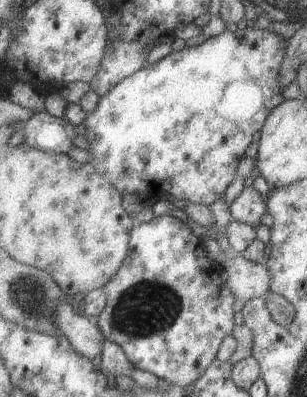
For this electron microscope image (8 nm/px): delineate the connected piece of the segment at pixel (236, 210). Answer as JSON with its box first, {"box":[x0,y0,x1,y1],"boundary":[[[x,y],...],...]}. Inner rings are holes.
{"box":[230,187,269,229],"boundary":[[[246,187],[246,190],[230,207],[230,212],[237,221],[252,225],[257,229],[262,226],[262,218],[269,210],[267,201],[264,201],[262,194],[253,187]]]}

